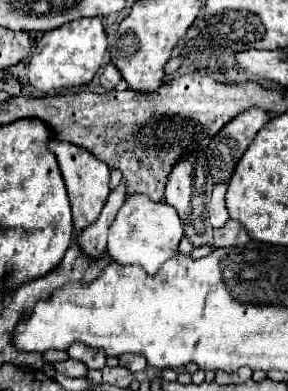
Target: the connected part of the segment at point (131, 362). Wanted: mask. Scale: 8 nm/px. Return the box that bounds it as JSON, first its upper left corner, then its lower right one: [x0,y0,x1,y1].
[119,353,147,373]

